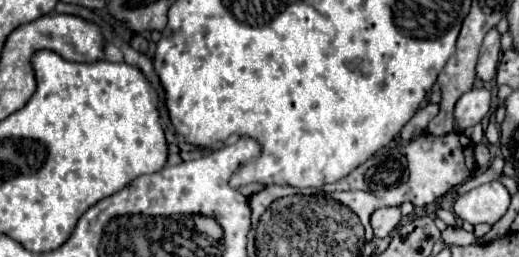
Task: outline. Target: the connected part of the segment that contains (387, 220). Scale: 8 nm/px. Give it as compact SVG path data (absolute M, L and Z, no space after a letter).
M381 207L373 211L371 227L373 227L375 237L387 237L397 227L399 221L401 221L399 207Z

